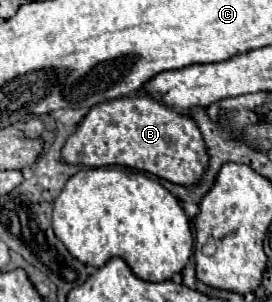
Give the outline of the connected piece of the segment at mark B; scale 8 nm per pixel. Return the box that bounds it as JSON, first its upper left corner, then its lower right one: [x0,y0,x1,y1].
[62,95,208,185]

